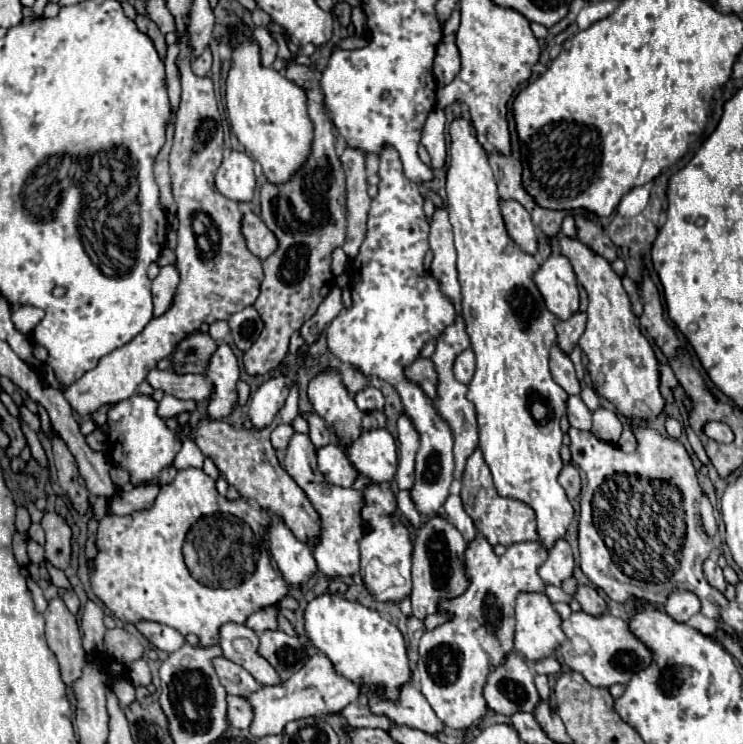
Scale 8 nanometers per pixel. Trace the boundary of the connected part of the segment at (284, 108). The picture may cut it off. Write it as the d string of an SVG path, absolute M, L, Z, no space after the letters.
M245 23L227 29L231 45L231 69L227 75L227 115L231 131L245 151L263 167L271 183L287 181L309 155L313 139L313 121L307 113L307 93L273 67L261 63L257 41Z

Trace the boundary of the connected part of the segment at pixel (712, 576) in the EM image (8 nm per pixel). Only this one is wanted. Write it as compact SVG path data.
M707 559L707 561L703 563L703 571L705 571L705 579L709 581L709 585L713 585L713 587L719 589L719 591L725 591L727 581L725 581L725 577L723 577L721 567L719 567L713 559Z

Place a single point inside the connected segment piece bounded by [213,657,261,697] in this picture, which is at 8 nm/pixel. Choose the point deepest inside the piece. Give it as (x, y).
(237, 681)

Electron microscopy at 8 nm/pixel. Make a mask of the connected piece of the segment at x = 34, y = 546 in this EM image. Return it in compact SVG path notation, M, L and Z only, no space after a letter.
M29 539L29 543L27 543L27 553L29 553L29 559L31 559L33 563L43 563L43 559L45 559L45 555L43 555L43 545L39 545L39 543L33 541L33 539Z

